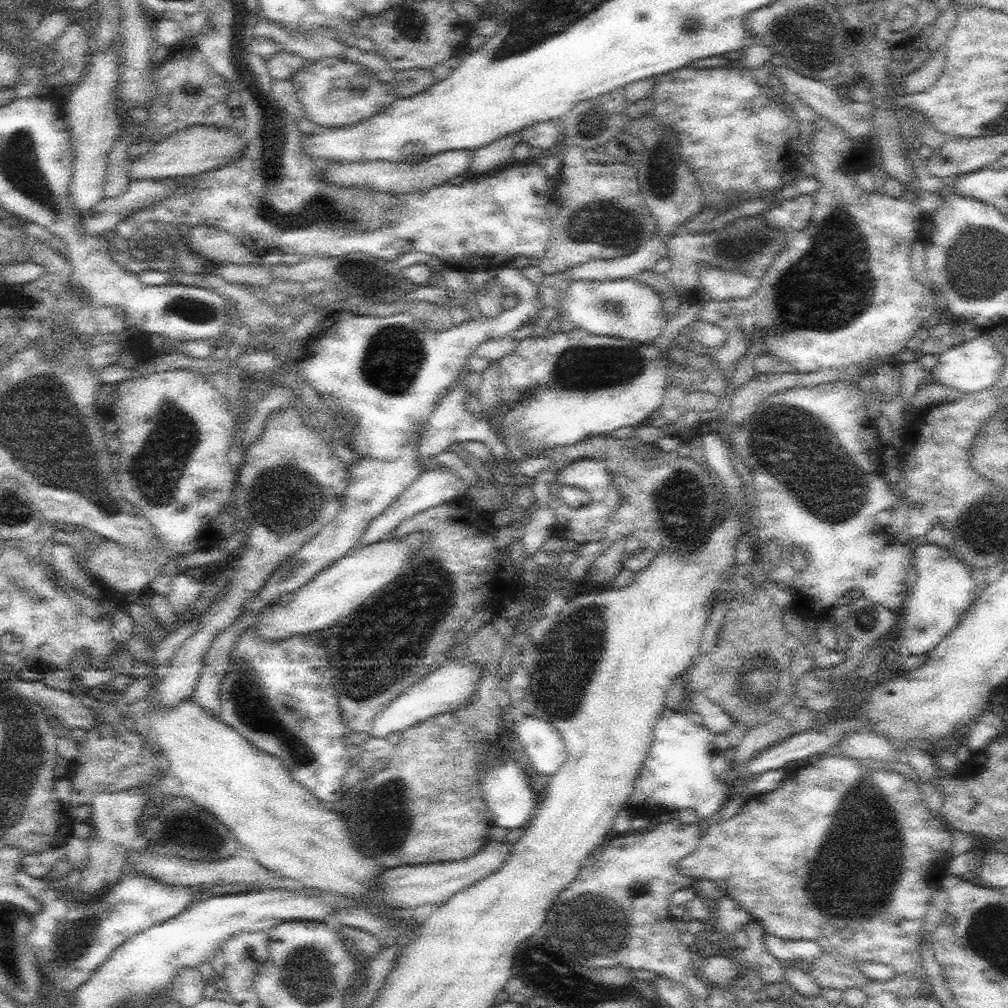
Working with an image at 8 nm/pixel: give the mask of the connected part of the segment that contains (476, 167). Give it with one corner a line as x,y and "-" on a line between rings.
520,131
513,132
492,141
489,145
481,146
473,152
473,159
467,168
466,176
478,177
492,172
494,168
502,166
508,158
514,156
514,148
523,140

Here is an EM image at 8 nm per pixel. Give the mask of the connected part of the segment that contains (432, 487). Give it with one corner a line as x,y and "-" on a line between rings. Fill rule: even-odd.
438,468
438,470
424,471
423,474
412,483
412,485
406,488
406,491
397,497
397,500
393,502
382,514
379,514
364,531
363,538
360,543
352,550
362,550
378,540
386,539
391,535
391,532
403,521
414,514
418,514
420,511
428,510
433,506
451,502
453,499
463,494
467,494
469,490
468,484
456,474
452,472
450,468

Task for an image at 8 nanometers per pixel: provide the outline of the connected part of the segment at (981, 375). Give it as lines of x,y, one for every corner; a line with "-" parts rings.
991,332
983,333
962,344
952,345
948,350
938,354
938,364
930,373
930,380
966,393
977,393
996,384
1003,375
1005,358
994,345

